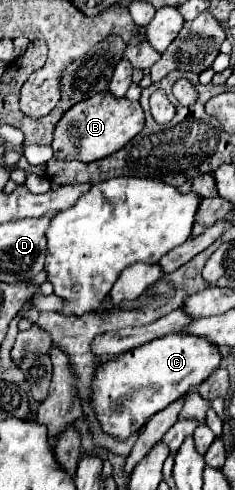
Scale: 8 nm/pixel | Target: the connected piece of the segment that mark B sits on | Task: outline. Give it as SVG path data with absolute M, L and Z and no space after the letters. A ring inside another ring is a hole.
M97 93L77 105L73 105L55 127L53 153L63 161L83 161L91 163L101 157L107 157L121 147L125 147L145 125L143 109L137 101L115 99L111 93Z

